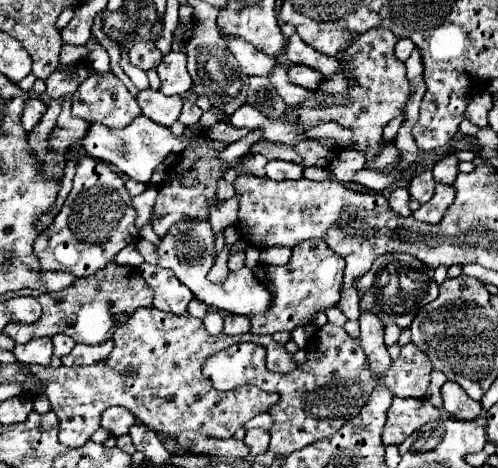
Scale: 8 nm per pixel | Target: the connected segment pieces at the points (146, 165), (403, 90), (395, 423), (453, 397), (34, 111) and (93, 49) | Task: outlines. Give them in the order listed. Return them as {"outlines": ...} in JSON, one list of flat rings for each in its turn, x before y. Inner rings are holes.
{"outlines":[[[138,116,130,126,122,128,122,130,112,130,108,126,102,124,92,124,88,134,84,136,84,140,80,142,80,146,84,148,86,154,90,154,96,160,114,164,120,172,124,172,126,176,130,176,136,182,148,184,152,178,154,168,158,166,158,162,164,162,164,158,170,152,184,152,189,146,194,146,192,138,186,136,174,136,170,132,170,128,152,122,146,116]],[[372,28,352,40,352,44,336,54,336,60,342,64,342,72,324,76,324,86,316,90,318,98,316,100,306,100,296,106,288,106,288,116,286,116,286,134,278,134,276,126,270,118,264,118,256,108,250,104,240,106,232,116,230,124,236,128,248,128,250,132,262,128,264,140,270,142,282,142,282,144,298,144,300,140,310,140,304,132,308,128,318,126,320,122,334,120,340,126,354,130,354,138,348,142,348,146,340,146,338,142,332,142,328,138,314,138,316,142,324,142,324,146,332,150,348,148,348,150,362,150,366,154,366,168,378,170,384,174,390,174,392,170,398,168,400,152,396,150,394,142,384,142,384,126,400,116,404,112,404,106,408,102,408,78,404,70,404,62,400,62,394,56,394,46,398,38,392,34,392,30,386,28],[326,96,340,96,346,98,346,104,332,104,328,108,318,108,322,98]],[[394,398,382,432,384,446,398,446,426,422,440,418,440,412,424,398]],[[450,380,442,386,442,402,444,402,444,410,458,420,476,420,482,412,480,402,472,400,462,390,460,384,450,382]],[[28,98,26,100,26,104,24,104,24,114,22,114,22,124,24,124,24,128,26,128,26,132,30,132,38,122,40,122,40,118,44,116,44,112,46,112,46,104,42,102,42,100,38,100,38,98]],[[90,38,86,46,90,48,88,60,92,62,94,70,96,70,96,72,110,72,110,56,108,56,108,52,100,46,100,42,98,42,96,38]]]}

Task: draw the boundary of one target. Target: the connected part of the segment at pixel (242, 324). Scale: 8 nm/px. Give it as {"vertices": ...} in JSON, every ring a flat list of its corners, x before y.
{"vertices":[[226,314,224,316,224,332,226,334,244,334,244,332,250,332,250,320,248,320,248,316]]}

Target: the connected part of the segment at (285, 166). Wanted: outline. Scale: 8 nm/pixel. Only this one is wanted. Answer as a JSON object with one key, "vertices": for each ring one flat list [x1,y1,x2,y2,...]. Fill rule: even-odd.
{"vertices":[[272,160,266,164,266,176,272,180,300,180,302,178,302,166,292,162,278,162]]}

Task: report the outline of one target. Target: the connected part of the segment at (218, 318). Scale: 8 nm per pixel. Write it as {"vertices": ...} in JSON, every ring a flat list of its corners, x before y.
{"vertices":[[210,310,204,318,204,326,210,334,220,334,222,332,222,314,220,312,214,312]]}

